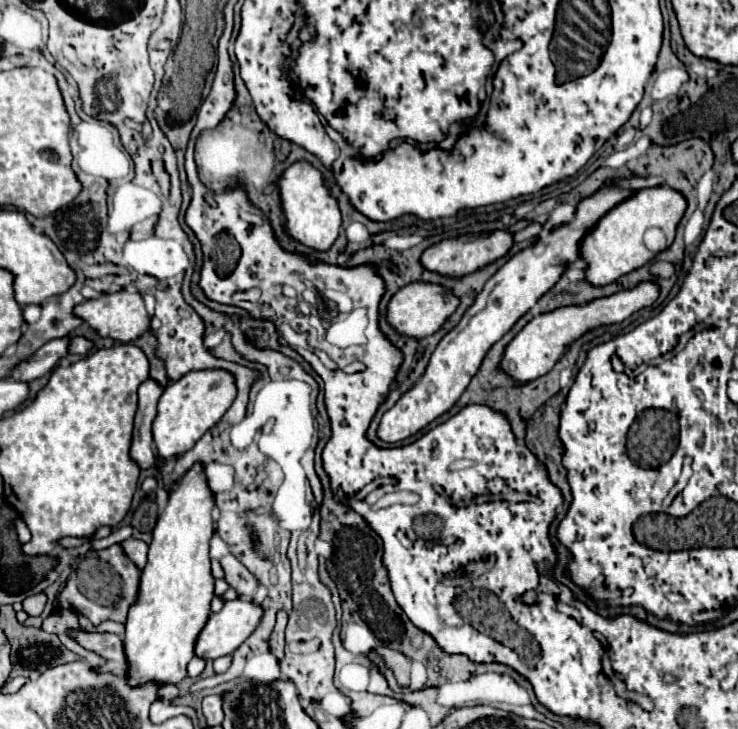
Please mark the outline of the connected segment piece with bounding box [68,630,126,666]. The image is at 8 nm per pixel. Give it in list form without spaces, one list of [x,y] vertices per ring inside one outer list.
[[[68,630],[68,636],[72,636],[82,648],[96,652],[98,656],[112,660],[116,664],[126,662],[124,658],[124,648],[122,648],[122,638],[116,634],[108,632],[86,632],[86,630]]]

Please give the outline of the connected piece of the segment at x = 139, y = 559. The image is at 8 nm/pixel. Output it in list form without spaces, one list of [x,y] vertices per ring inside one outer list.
[[[130,538],[126,542],[122,542],[126,555],[129,559],[138,567],[139,570],[143,570],[147,564],[148,545],[136,538]]]

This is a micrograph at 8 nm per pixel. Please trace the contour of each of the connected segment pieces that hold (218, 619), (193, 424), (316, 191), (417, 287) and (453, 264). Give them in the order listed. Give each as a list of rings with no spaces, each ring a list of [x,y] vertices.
[[[240,598],[224,602],[220,612],[212,612],[196,638],[194,654],[202,660],[216,660],[232,654],[258,626],[262,608]]]
[[[200,370],[188,372],[180,380],[170,382],[158,402],[158,416],[152,424],[156,456],[162,460],[178,458],[188,452],[206,430],[210,430],[230,408],[236,398],[236,386],[228,372],[222,370]]]
[[[296,162],[280,176],[278,190],[280,190],[280,204],[286,218],[288,236],[312,250],[318,252],[330,250],[330,246],[338,238],[342,218],[336,200],[330,196],[330,190],[324,186],[322,174],[308,162]]]
[[[414,282],[414,284],[400,288],[392,296],[392,300],[386,306],[386,322],[396,332],[420,340],[420,338],[426,338],[432,332],[436,332],[444,324],[444,320],[456,310],[456,306],[458,306],[458,298],[450,296],[450,292],[444,290],[442,286],[426,284],[426,282]]]
[[[496,230],[486,238],[478,238],[478,236],[460,236],[454,240],[442,240],[440,244],[434,244],[430,248],[424,250],[424,254],[420,256],[420,264],[424,264],[424,268],[428,268],[430,272],[436,274],[444,274],[450,278],[460,278],[466,276],[468,272],[476,272],[480,268],[484,268],[484,264],[492,264],[498,258],[502,258],[510,248],[512,248],[512,236],[504,230]]]

